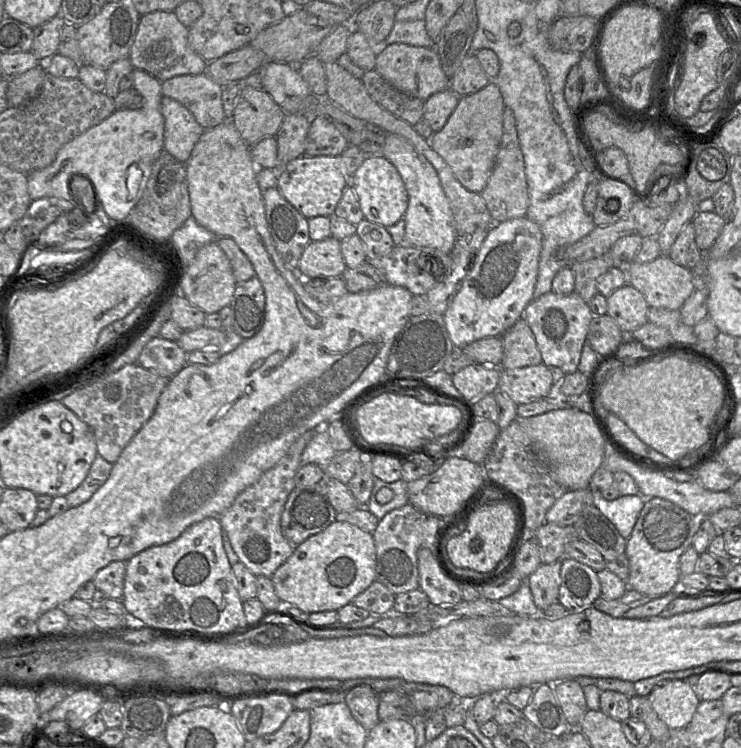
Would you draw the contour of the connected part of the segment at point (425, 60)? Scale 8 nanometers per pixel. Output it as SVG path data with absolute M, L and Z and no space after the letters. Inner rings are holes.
M404 43L388 44L377 54L375 70L401 92L423 101L434 93L450 88L450 78L443 71L439 56L434 48Z

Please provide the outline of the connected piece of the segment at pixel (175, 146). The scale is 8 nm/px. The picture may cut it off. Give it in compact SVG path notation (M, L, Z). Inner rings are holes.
M167 96L162 97L161 112L164 117L164 151L186 163L205 129L186 107Z

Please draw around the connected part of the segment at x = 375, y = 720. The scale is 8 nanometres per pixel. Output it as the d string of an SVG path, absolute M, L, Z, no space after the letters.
M369 685L351 688L345 694L344 702L352 716L366 731L370 731L379 723L378 708L380 694Z

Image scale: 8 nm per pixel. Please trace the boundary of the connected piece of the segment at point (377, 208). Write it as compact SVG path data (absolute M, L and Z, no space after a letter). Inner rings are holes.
M385 157L365 159L351 179L351 188L358 198L364 219L387 228L404 217L408 194L398 170Z

